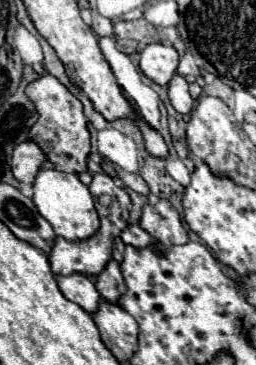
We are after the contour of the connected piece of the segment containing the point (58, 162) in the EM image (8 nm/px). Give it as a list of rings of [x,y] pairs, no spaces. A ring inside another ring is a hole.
[[[44,74],[26,88],[28,98],[36,104],[36,110],[40,112],[40,120],[32,126],[32,132],[28,132],[28,138],[36,142],[46,158],[54,164],[60,172],[72,172],[82,174],[88,172],[88,154],[90,154],[90,132],[88,132],[88,120],[82,110],[82,102],[68,92],[64,84],[60,84],[54,76]]]

